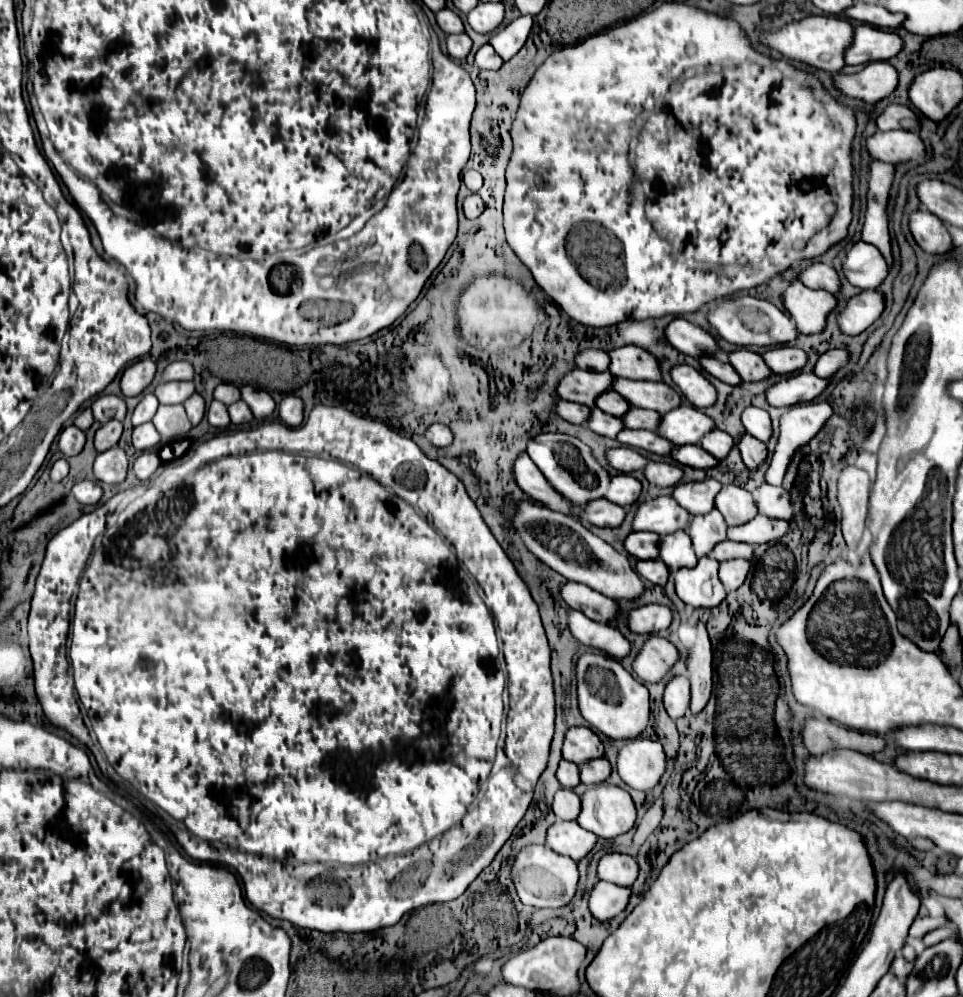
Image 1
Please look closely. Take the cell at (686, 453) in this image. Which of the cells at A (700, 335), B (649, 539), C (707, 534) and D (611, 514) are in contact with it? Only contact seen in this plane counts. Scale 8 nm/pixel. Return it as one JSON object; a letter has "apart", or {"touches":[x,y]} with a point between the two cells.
{"A":"apart","B":"apart","C":"apart","D":"apart"}

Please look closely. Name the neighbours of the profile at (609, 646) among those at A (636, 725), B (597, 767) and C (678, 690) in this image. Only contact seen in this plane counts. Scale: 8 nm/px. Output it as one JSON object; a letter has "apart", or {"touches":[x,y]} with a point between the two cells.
{"A":{"touches":[612,657]},"B":"apart","C":"apart"}

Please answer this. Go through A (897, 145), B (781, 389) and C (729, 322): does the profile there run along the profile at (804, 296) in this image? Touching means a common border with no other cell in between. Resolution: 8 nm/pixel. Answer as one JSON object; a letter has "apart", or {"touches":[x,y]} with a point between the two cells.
{"A":"apart","B":"apart","C":{"touches":[794,321]}}

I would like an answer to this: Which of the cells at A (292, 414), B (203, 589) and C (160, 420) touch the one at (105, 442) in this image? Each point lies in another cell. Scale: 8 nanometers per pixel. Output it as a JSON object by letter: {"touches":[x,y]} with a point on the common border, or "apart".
{"A":"apart","B":"apart","C":"apart"}

